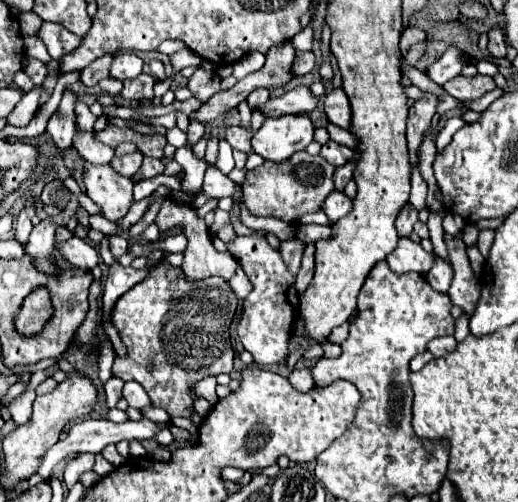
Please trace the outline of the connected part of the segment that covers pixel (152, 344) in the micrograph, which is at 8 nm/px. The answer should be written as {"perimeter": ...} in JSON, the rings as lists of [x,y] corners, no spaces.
{"perimeter":[[[157,264],[145,280],[135,284],[129,292],[125,292],[115,308],[113,308],[113,322],[119,328],[121,340],[127,344],[129,358],[115,356],[113,376],[127,380],[139,380],[139,384],[149,394],[155,408],[163,408],[171,418],[185,416],[189,418],[193,410],[193,396],[187,394],[191,386],[197,380],[203,380],[205,376],[217,376],[221,372],[233,370],[233,348],[229,340],[229,326],[235,316],[237,298],[229,284],[219,278],[207,278],[195,284],[189,284],[183,276],[183,272],[171,264]]]}

